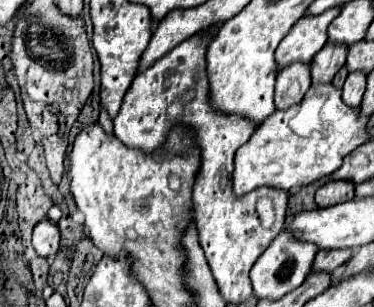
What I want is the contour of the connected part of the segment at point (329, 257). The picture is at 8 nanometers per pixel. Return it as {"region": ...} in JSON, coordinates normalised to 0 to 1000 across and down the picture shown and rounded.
{"region":[[[890,811],[890,818],[853,818],[837,857],[837,883],[890,883],[906,863],[928,857],[944,831],[944,811]]]}

